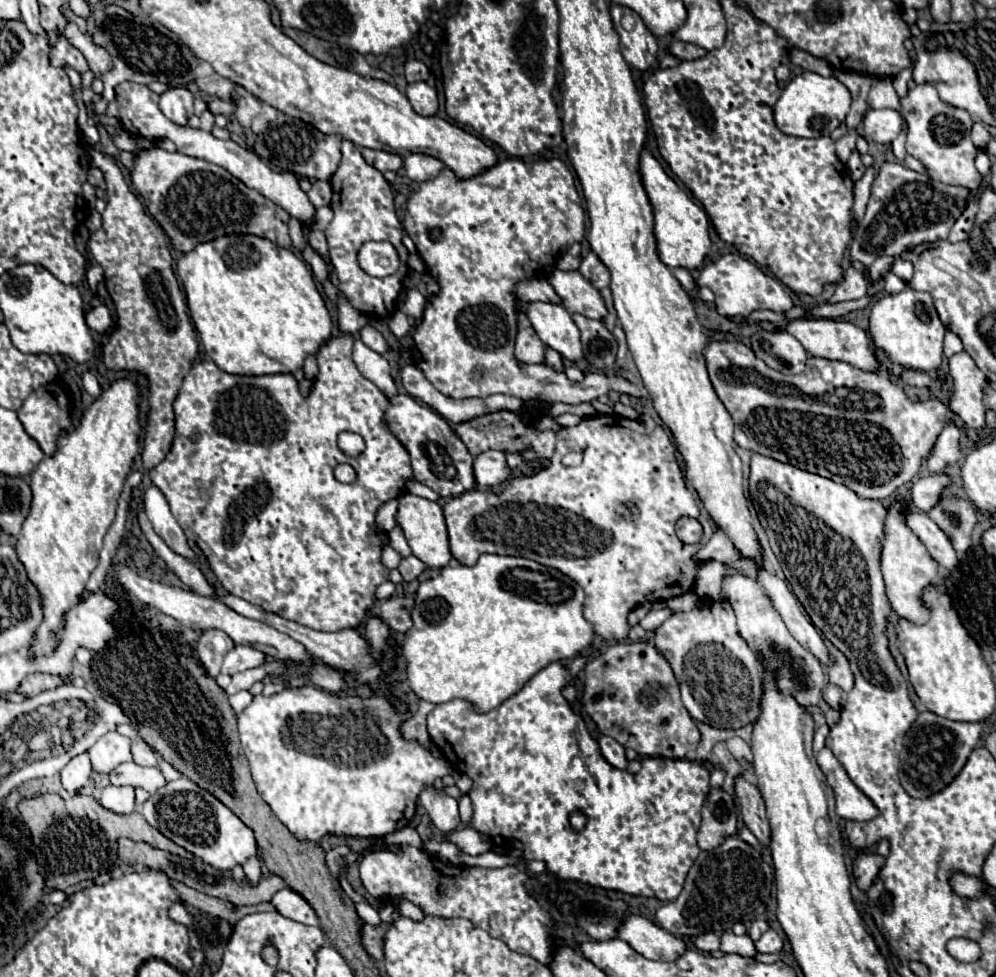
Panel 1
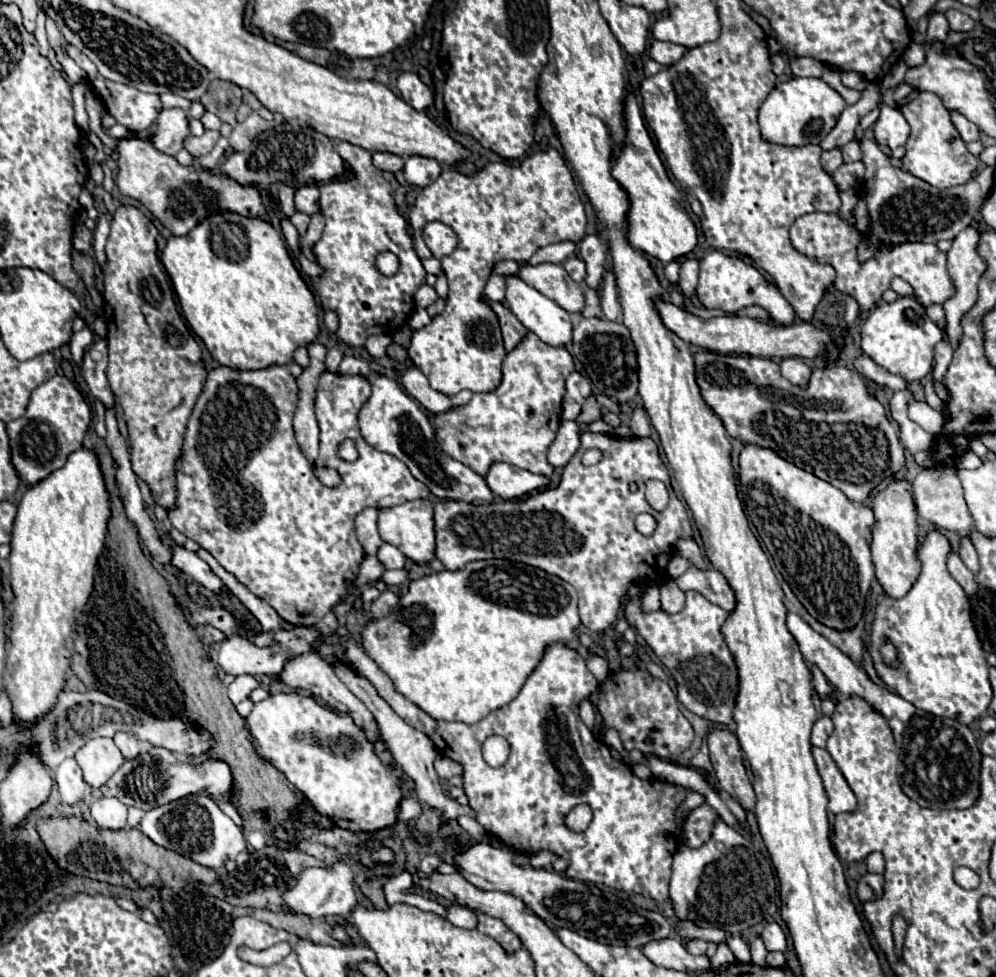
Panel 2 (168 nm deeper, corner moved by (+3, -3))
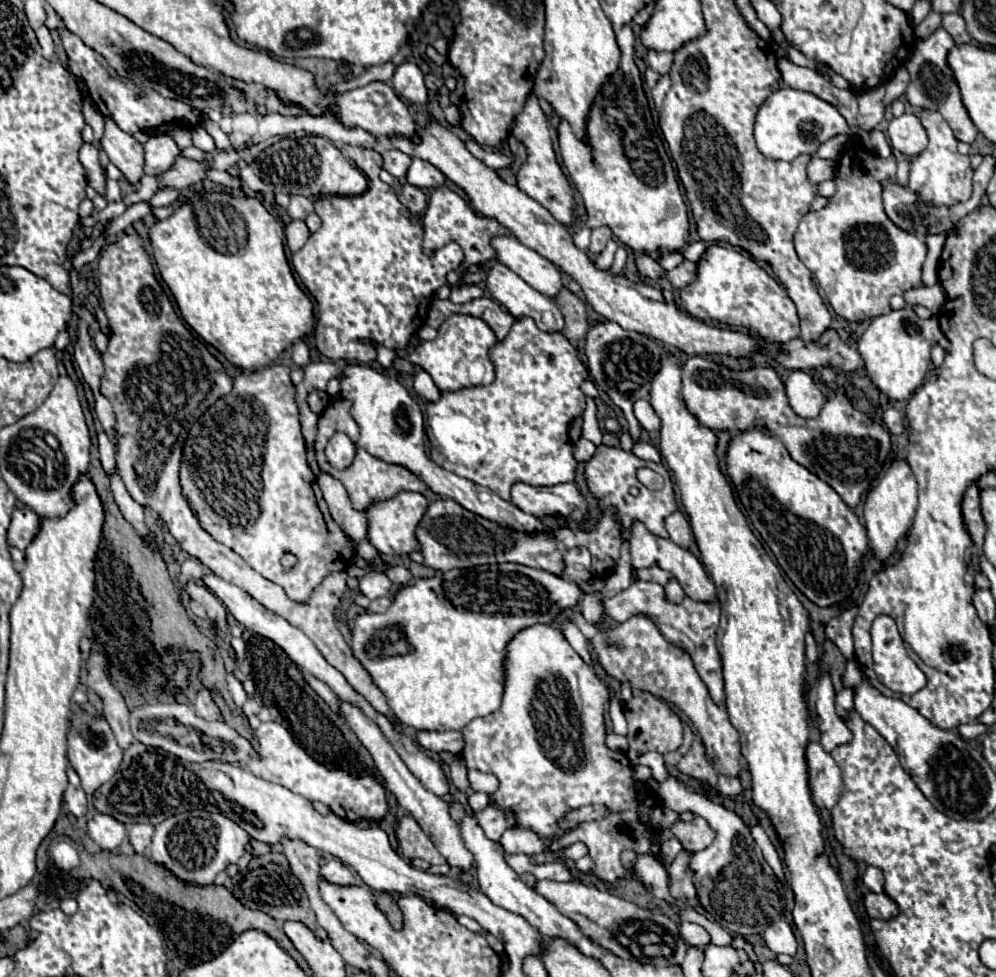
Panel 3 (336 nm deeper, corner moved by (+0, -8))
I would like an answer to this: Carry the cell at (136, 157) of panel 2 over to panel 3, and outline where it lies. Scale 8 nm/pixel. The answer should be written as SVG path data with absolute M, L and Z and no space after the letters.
M106 118L106 130L102 138L110 162L126 176L130 184L138 184L144 176L144 148L130 134L118 130L110 118Z

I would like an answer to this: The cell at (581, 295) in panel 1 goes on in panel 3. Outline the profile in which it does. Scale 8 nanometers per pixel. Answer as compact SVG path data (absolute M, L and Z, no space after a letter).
M514 236L494 238L492 246L496 248L498 262L506 264L512 272L516 272L528 286L532 286L540 294L556 298L564 288L560 270L550 260L542 258L538 252L520 244Z

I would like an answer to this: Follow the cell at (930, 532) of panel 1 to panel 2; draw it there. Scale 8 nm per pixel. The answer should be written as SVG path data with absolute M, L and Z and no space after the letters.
M951 553L951 555L949 555L949 561L947 561L947 567L949 567L949 573L957 579L957 583L965 589L965 593L967 593L969 597L973 597L973 595L979 591L979 585L977 585L977 581L975 581L975 575L963 565L963 561L959 559L959 555Z

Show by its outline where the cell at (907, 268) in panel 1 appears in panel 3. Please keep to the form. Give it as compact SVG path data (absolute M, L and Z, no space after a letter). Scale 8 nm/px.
M936 282L934 286L922 286L922 288L914 288L914 290L908 290L904 294L904 300L912 306L916 304L922 304L926 306L928 310L932 310L934 314L938 314L942 310L942 304L946 300L946 292L942 288L940 282Z

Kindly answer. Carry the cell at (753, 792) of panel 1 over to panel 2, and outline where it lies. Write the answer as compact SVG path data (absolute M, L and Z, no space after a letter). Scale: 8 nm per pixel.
M709 729L707 745L709 745L709 757L721 787L729 795L739 799L739 803L747 811L753 811L755 793L743 765L743 753L737 737L727 729Z

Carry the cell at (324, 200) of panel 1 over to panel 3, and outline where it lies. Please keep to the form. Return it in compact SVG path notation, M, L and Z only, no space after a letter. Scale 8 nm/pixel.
M292 196L290 198L290 206L286 210L288 210L292 220L304 220L308 214L314 212L314 204L306 196Z

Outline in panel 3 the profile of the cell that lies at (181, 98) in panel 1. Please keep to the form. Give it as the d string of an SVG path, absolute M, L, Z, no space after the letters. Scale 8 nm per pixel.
M168 134L150 136L150 140L144 144L144 152L146 152L146 164L144 164L146 174L162 174L180 156L178 144Z

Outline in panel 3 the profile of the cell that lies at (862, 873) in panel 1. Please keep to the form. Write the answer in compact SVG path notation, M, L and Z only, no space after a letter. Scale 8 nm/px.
M866 892L864 894L864 906L868 916L880 918L880 920L890 920L898 916L898 906L888 894L876 894L876 892Z

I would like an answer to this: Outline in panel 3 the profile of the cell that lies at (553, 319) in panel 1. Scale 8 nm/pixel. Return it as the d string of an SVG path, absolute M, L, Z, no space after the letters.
M492 262L490 266L490 274L488 274L488 280L486 280L486 288L490 290L490 294L508 308L508 312L514 316L514 318L532 318L536 322L536 326L542 330L542 332L548 332L548 334L564 334L564 316L558 308L558 304L554 304L550 298L542 296L538 290L530 288L520 276L516 276L510 268L506 268L504 264L500 262Z

